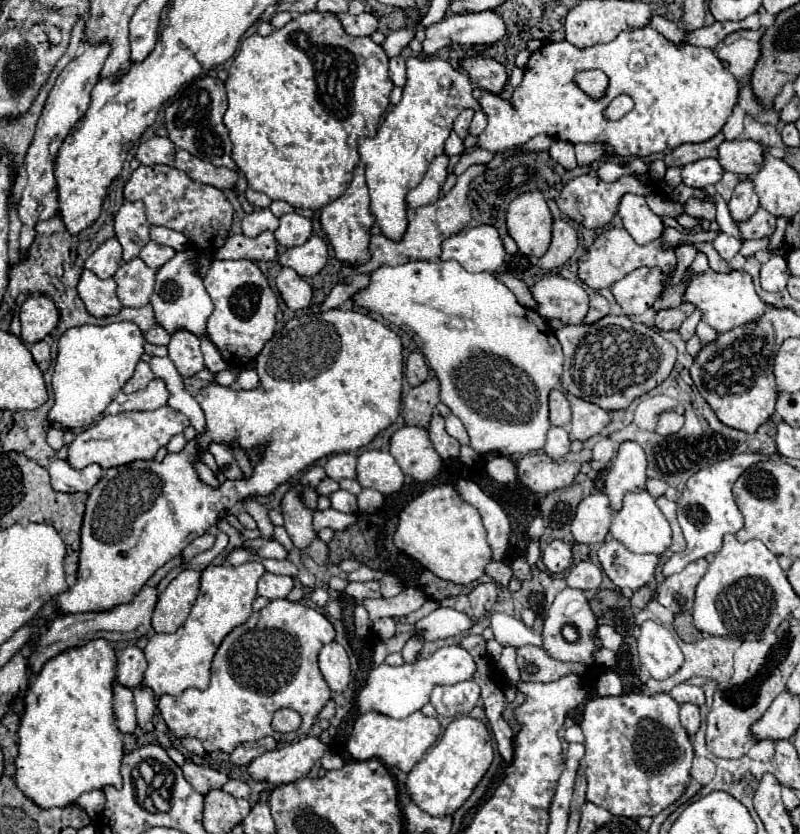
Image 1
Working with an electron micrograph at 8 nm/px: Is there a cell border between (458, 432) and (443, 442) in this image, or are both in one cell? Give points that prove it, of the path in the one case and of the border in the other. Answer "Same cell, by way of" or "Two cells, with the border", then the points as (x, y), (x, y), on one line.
Two cells, with the border (436, 412), (440, 413), (440, 416), (444, 418), (446, 432), (448, 432), (450, 436), (453, 436), (456, 440), (458, 440), (458, 442), (462, 446)

